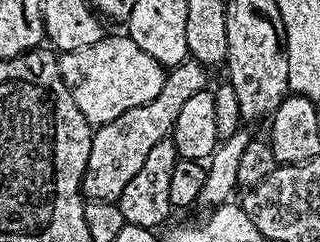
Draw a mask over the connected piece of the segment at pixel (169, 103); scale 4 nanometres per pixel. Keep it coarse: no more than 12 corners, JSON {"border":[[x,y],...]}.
{"border":[[189,57],[162,93],[93,130],[80,182],[85,200],[111,203],[171,136],[178,112],[209,90]]}

